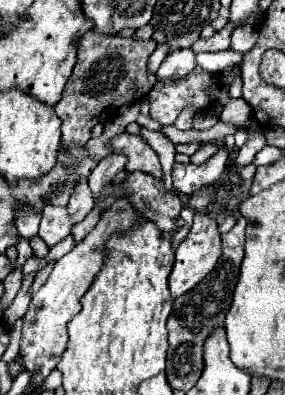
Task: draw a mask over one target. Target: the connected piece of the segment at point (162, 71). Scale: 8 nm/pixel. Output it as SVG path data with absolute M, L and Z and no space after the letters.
M192 49L188 51L172 51L166 55L164 63L156 71L158 81L180 81L186 79L196 69L196 55Z

